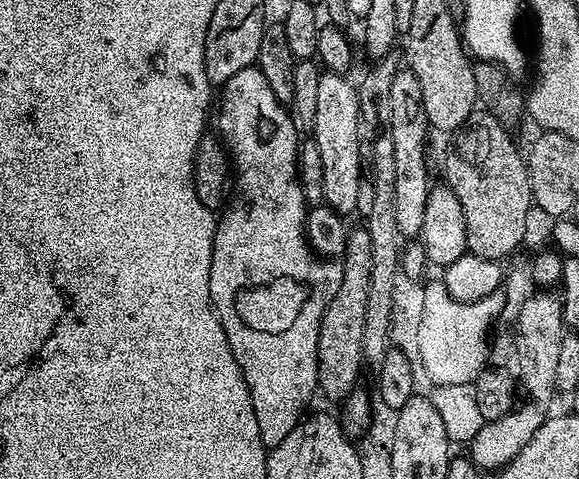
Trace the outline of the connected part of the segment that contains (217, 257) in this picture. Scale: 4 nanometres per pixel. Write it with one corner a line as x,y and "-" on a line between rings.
255,66
239,70
239,74
235,74
235,78
228,80
220,89
219,100
220,96
221,113
217,116
217,124
221,127
221,132
219,131
220,139
231,157
231,168
235,173
235,195
228,207
220,213
217,221
215,246
211,258
211,282
209,283
211,286
211,302
213,303
213,311
217,313
219,322
227,334
231,354
235,354
235,362
239,362
239,370
249,387
251,406
255,406
255,422
259,422
259,438
268,450
279,446
279,442
283,442
283,438
287,438
287,434
291,434
291,430
295,430
295,426
301,423
306,415
307,409
305,407
308,406
309,399
312,398
313,392
315,396
318,391
317,347
319,346
319,330
323,322
323,314
327,310
331,298
335,298
335,294
339,294
339,286
343,282
343,266
340,259
318,256
310,248
309,239
305,237
307,205
305,195
301,189
299,175
299,149
303,140
299,135
296,119
291,115
290,109
281,104
279,98
275,98
275,90
271,90
271,86
267,86
267,78
263,78
263,74

